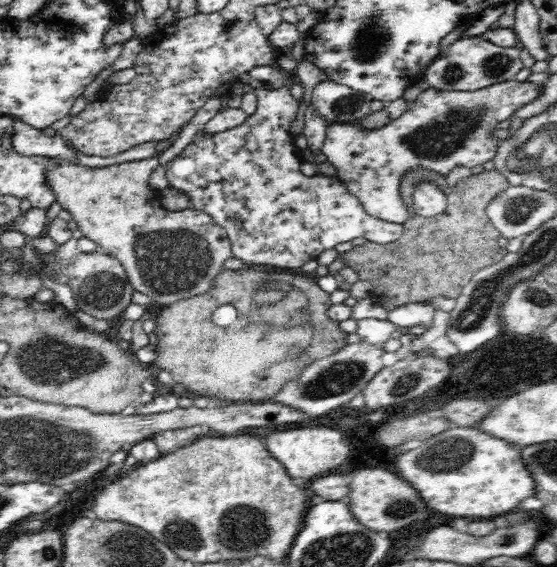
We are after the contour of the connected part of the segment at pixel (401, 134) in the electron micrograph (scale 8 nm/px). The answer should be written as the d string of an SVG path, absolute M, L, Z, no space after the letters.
M512 79L479 91L443 91L430 87L408 103L405 113L383 127L363 128L357 122L328 123L322 150L327 161L333 164L336 177L347 186L349 193L359 198L368 215L403 224L409 219L399 189L403 175L409 169L425 167L446 177L457 165L473 168L494 159L499 140L489 138L489 133L498 128L500 121L537 99L535 85Z

